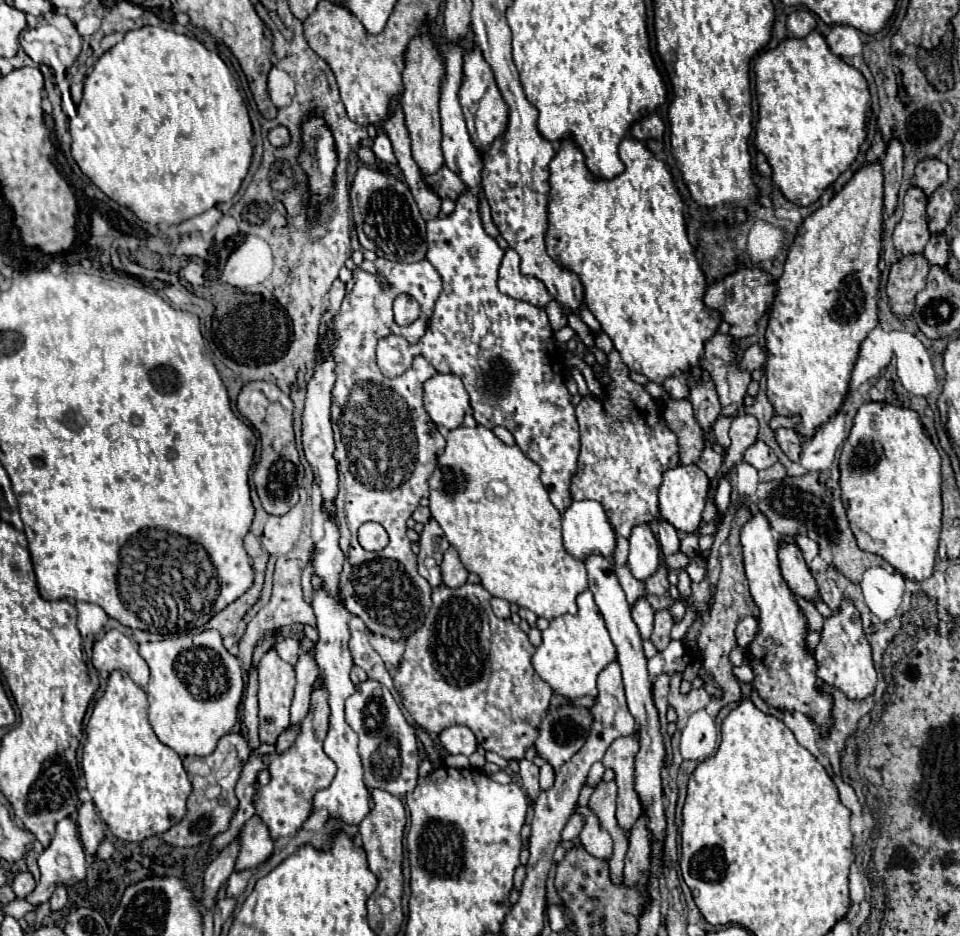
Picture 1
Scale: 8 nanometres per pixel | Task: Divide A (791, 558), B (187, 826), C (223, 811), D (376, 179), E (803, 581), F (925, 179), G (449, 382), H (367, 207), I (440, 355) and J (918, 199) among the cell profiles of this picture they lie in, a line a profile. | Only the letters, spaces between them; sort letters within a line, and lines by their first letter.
A E
B C
D H
F
G
I
J

